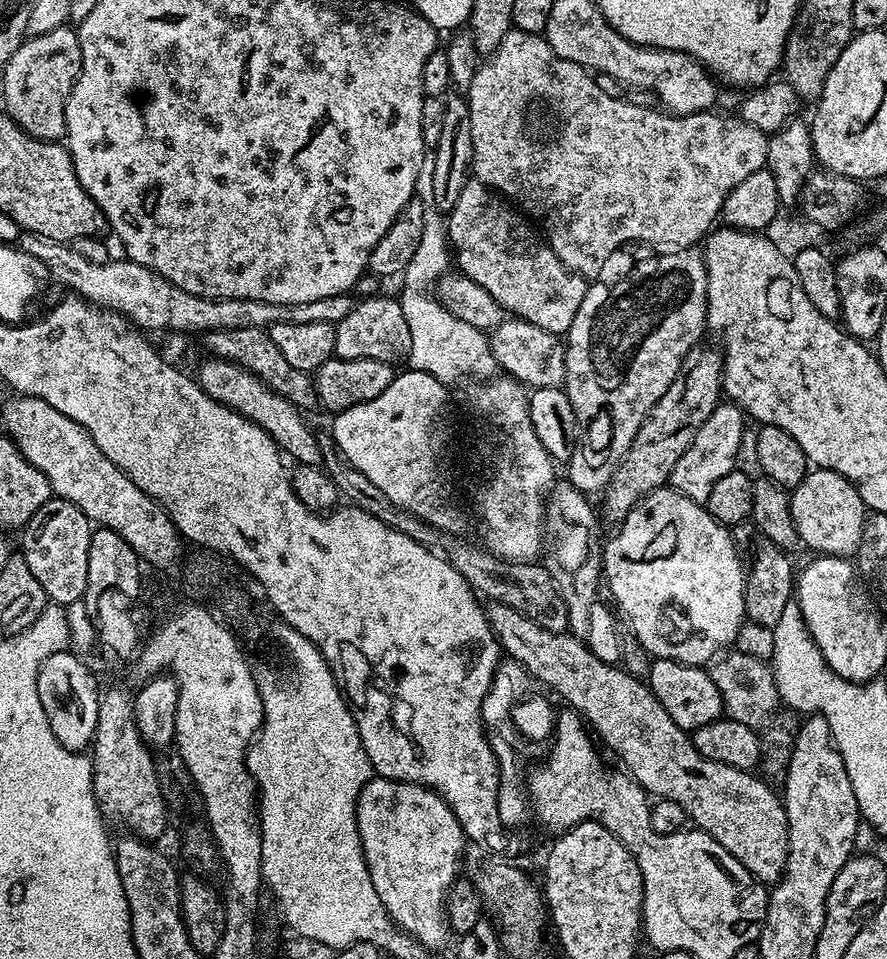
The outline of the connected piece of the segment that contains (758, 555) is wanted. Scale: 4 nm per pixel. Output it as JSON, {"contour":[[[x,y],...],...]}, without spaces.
{"contour":[[[745,522],[731,529],[732,539],[737,549],[746,557],[744,574],[744,614],[749,621],[761,624],[764,630],[771,630],[778,618],[782,618],[782,610],[794,600],[794,572],[792,576],[792,560],[785,549],[774,546],[770,538],[766,538],[756,529],[756,525]]]}

